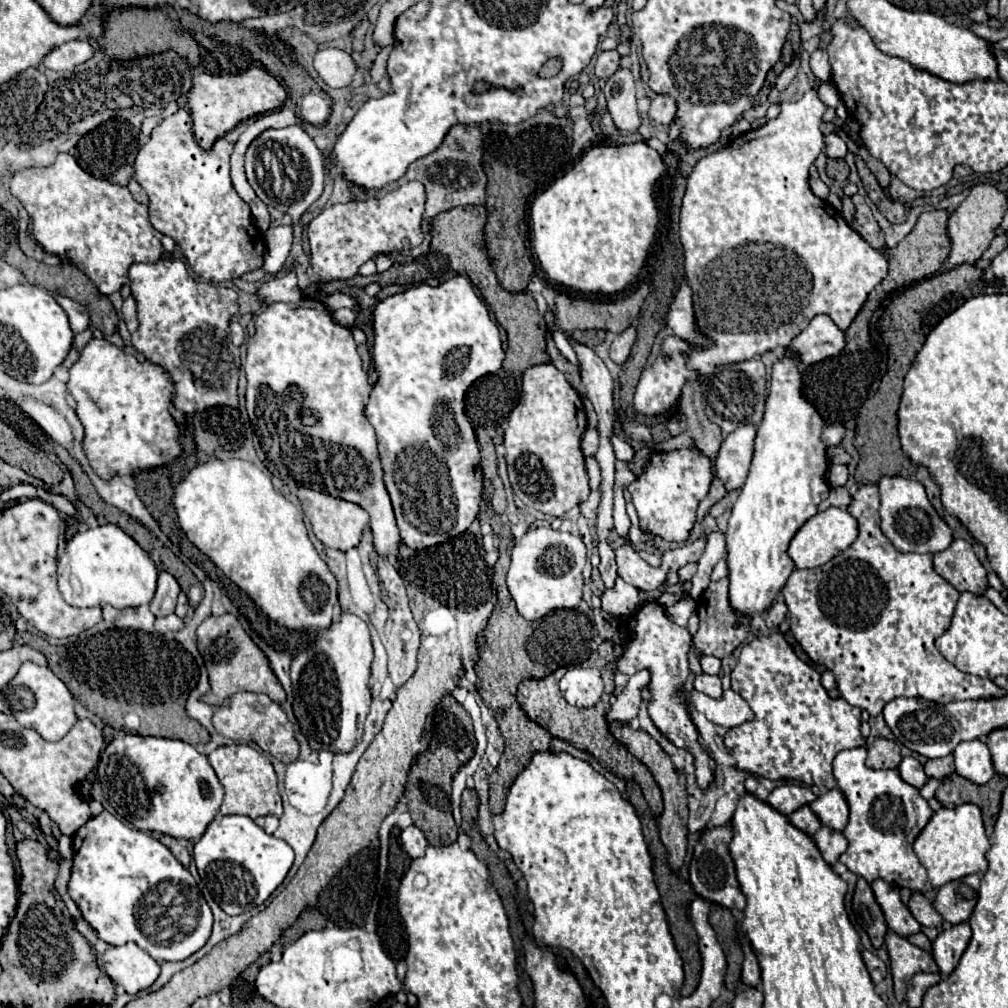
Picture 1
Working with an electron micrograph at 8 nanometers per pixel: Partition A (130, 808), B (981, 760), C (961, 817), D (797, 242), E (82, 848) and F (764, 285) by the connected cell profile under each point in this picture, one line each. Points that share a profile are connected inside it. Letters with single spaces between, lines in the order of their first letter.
A
B
C
D F
E

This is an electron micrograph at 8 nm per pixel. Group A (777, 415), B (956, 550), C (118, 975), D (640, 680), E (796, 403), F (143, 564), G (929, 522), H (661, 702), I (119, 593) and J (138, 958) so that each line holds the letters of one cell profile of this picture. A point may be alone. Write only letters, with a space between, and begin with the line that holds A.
A E
B
C J
D
F I
G
H

